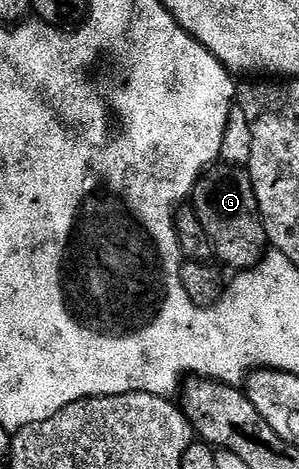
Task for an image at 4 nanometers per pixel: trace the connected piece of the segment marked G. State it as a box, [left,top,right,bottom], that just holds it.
[189,163,269,268]

